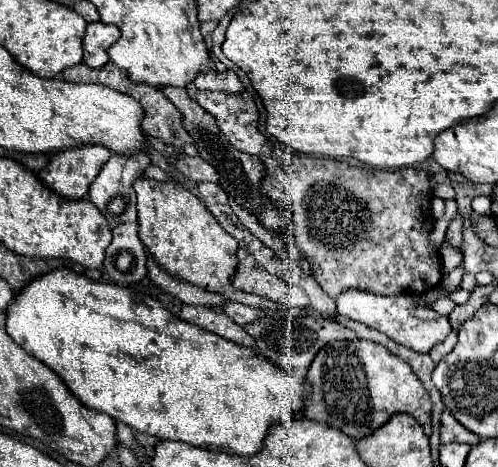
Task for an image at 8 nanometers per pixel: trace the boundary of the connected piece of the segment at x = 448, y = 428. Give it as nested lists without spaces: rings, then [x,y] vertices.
[[[447,409],[443,411],[441,419],[441,443],[467,443],[467,445],[477,445],[481,439],[473,435],[469,429],[465,429]]]

